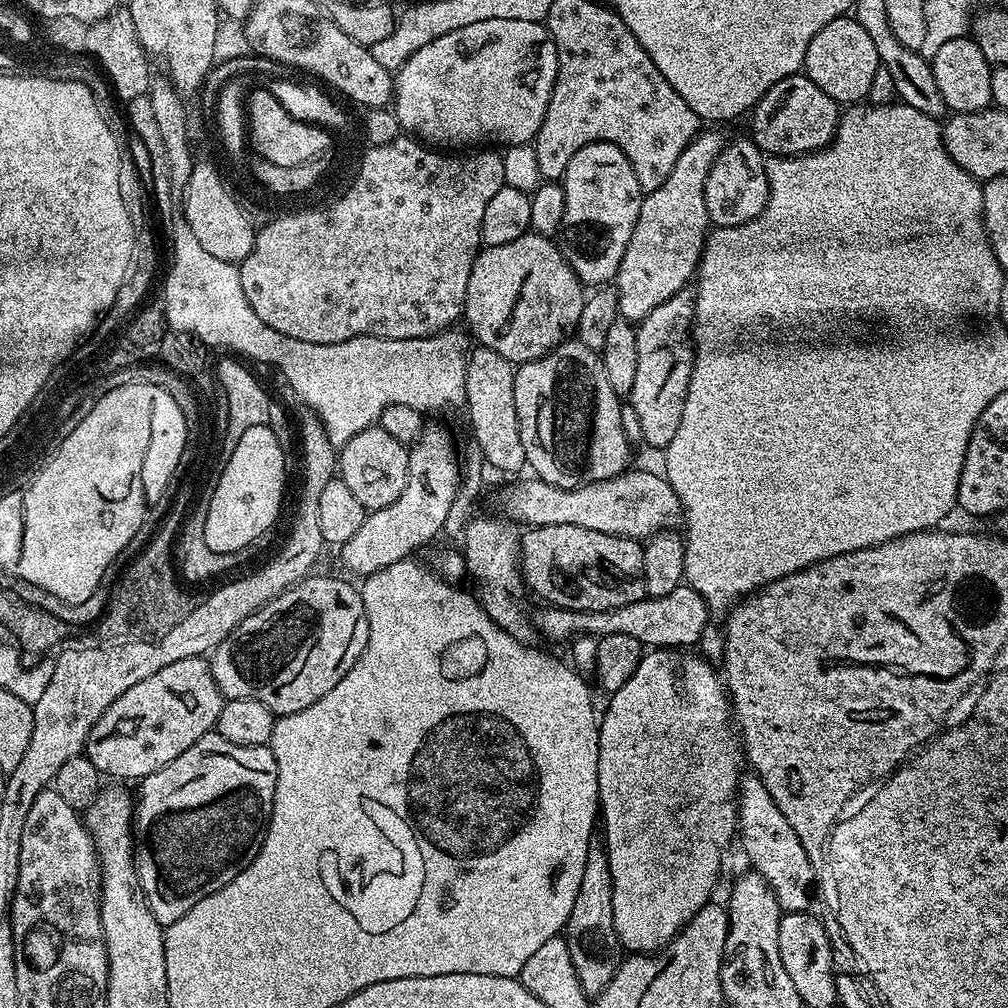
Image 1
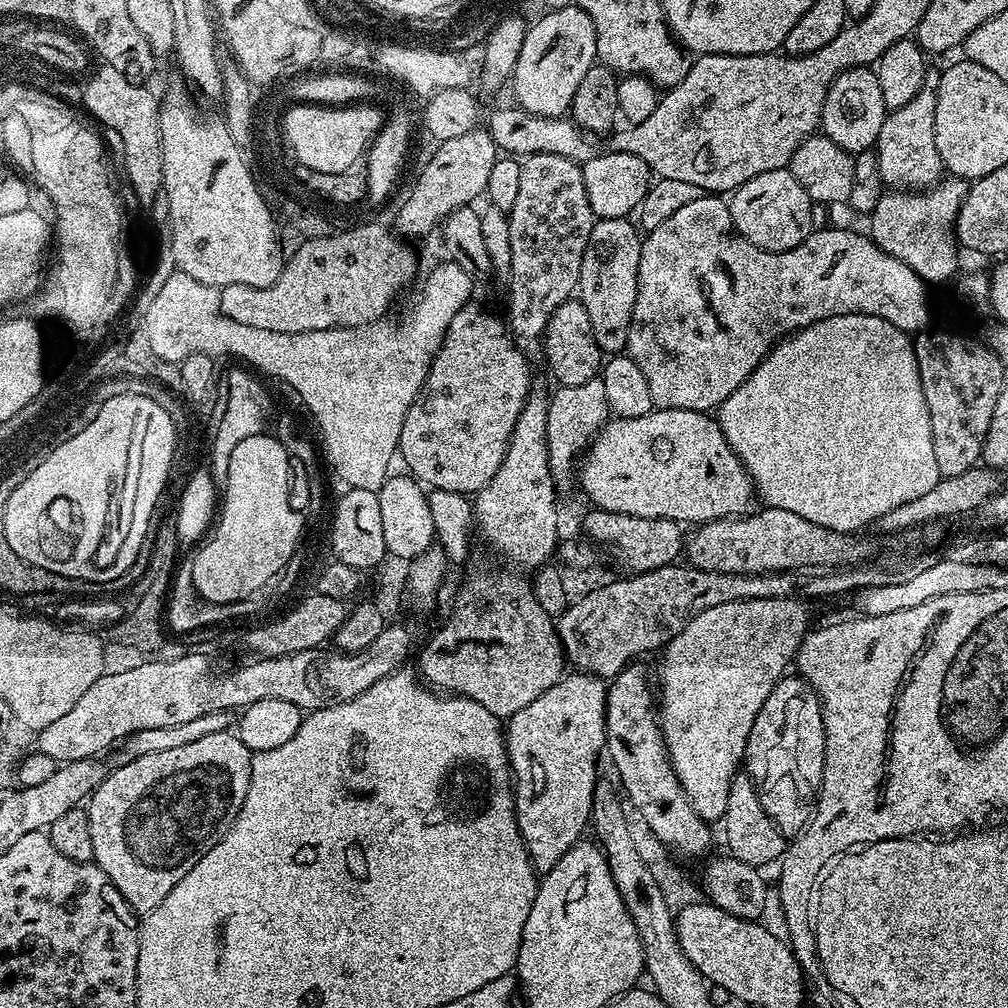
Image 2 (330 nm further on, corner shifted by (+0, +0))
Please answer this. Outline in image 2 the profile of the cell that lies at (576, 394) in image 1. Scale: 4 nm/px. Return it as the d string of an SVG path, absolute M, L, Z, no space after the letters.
M658 408L638 418L609 419L579 461L578 480L579 476L580 488L588 495L589 505L618 514L666 518L691 526L724 520L728 516L743 516L753 507L754 501L752 480L738 454L734 454L726 442L719 419L694 410Z

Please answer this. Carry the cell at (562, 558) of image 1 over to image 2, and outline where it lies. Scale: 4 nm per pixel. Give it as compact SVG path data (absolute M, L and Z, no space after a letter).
M597 507L588 511L592 512L584 516L583 535L597 545L605 544L609 554L621 568L621 573L635 574L658 570L681 559L686 546L686 532L683 532L685 529L677 521L666 518L638 518L634 514L618 514Z

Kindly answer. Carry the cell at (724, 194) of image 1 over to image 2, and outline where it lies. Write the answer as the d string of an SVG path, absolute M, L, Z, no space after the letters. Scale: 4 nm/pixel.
M788 168L770 170L766 174L758 174L758 178L750 178L750 182L746 182L731 193L728 200L728 209L732 215L732 227L754 246L765 248L767 252L785 252L802 243L814 230L812 208L814 209L813 200L806 194L806 190L802 190L798 178L794 178L794 174Z

